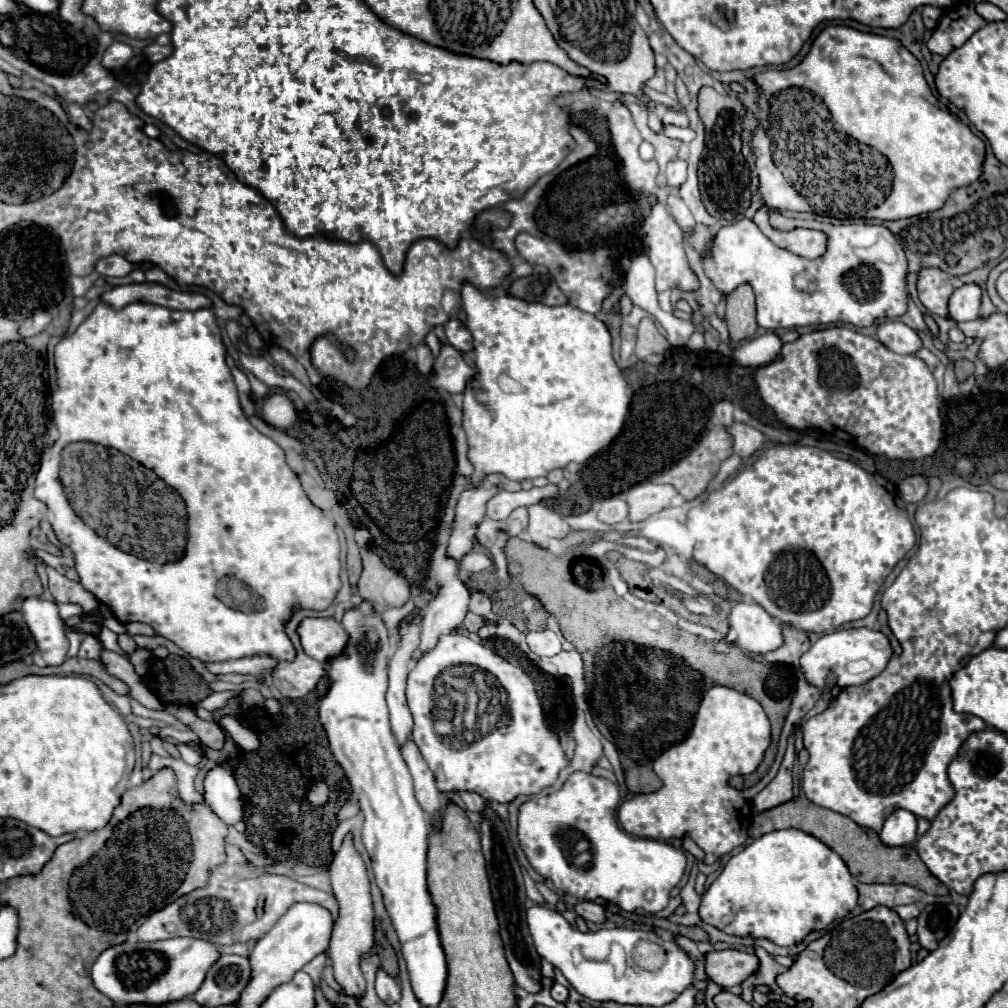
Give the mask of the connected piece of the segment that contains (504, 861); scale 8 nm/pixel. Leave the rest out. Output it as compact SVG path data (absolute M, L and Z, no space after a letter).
M487 808L481 814L483 822L481 822L481 846L483 846L483 856L487 860L487 874L489 874L489 882L491 882L491 892L493 892L493 900L495 900L495 910L497 910L497 918L499 918L499 926L501 926L501 940L505 946L505 956L507 962L511 966L511 972L515 976L515 982L525 990L525 992L539 992L541 986L541 956L535 952L531 934L527 930L527 920L525 920L525 886L523 886L523 876L519 870L519 862L513 854L509 836L507 836L507 828L505 822L501 822L491 808Z

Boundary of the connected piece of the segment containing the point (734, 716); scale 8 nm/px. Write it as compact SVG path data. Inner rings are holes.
M713 686L701 700L701 706L694 717L691 732L687 738L667 750L663 750L657 760L653 760L653 770L663 780L663 786L653 794L639 794L621 804L617 816L621 826L643 838L683 838L689 836L705 852L705 862L713 864L719 856L731 852L747 840L747 830L751 826L751 806L745 802L741 792L731 788L727 780L731 776L745 776L755 772L755 766L761 764L763 754L771 742L770 722L759 702L753 698L731 690L727 686Z

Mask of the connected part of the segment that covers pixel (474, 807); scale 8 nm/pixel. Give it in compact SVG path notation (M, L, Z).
M457 792L457 794L465 802L467 810L471 810L471 812L483 812L485 810L485 800L479 794L475 794L475 792Z

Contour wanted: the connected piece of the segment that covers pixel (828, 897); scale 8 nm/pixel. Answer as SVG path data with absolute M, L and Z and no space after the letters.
M775 830L731 856L723 872L701 898L703 922L735 936L767 938L777 946L795 946L813 930L827 928L833 920L845 918L857 906L857 882L837 852L803 830Z

